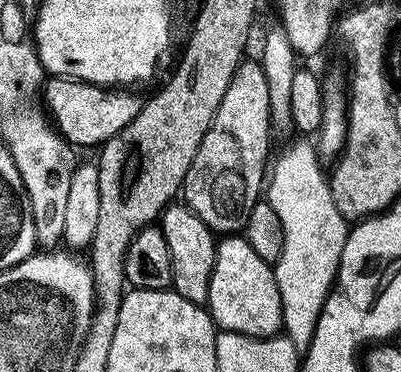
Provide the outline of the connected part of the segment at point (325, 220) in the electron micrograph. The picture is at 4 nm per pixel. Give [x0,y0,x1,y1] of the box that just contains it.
[268,141,351,355]

